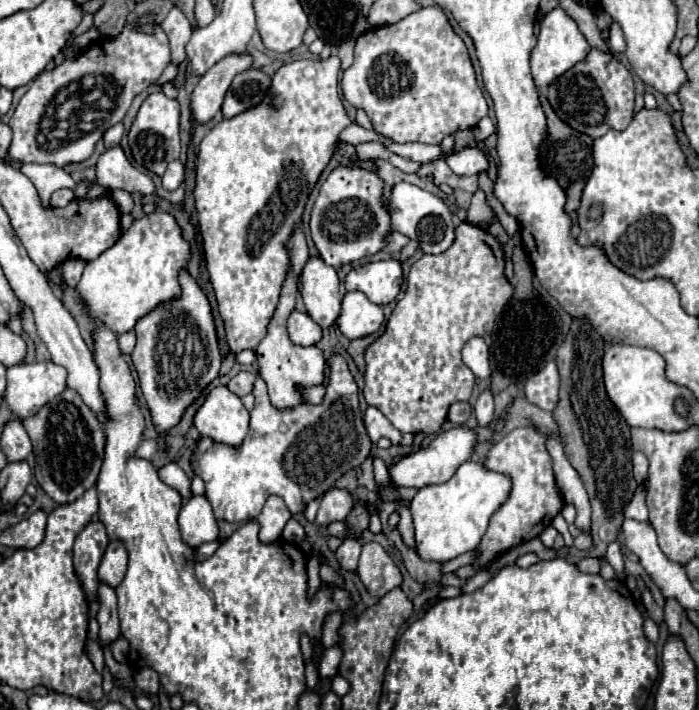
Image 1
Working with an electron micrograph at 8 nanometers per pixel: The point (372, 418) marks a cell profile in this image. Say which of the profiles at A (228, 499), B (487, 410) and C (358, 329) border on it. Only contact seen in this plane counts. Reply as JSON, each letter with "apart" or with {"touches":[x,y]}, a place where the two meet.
{"A":{"touches":[366,429]},"B":"apart","C":"apart"}

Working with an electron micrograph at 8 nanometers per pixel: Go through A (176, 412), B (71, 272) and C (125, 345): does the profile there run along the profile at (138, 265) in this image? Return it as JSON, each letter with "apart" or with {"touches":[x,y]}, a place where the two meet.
{"A":{"touches":[163,301]},"B":{"touches":[81,274]},"C":{"touches":[125,332]}}

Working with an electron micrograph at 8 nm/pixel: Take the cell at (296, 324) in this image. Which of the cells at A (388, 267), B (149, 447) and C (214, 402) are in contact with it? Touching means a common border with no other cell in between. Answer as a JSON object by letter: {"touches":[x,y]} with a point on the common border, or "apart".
{"A":"apart","B":"apart","C":"apart"}

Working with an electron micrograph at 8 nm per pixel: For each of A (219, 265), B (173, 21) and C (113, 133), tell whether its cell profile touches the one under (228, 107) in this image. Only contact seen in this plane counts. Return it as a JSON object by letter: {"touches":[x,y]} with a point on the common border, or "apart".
{"A":{"touches":[252,107]},"B":"apart","C":"apart"}

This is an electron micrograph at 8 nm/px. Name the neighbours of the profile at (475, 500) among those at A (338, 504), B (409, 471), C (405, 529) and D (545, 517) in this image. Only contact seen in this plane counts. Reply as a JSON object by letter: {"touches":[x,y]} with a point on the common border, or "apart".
{"A":"apart","B":{"touches":[448,479]},"C":{"touches":[414,529]},"D":{"touches":[503,504]}}

